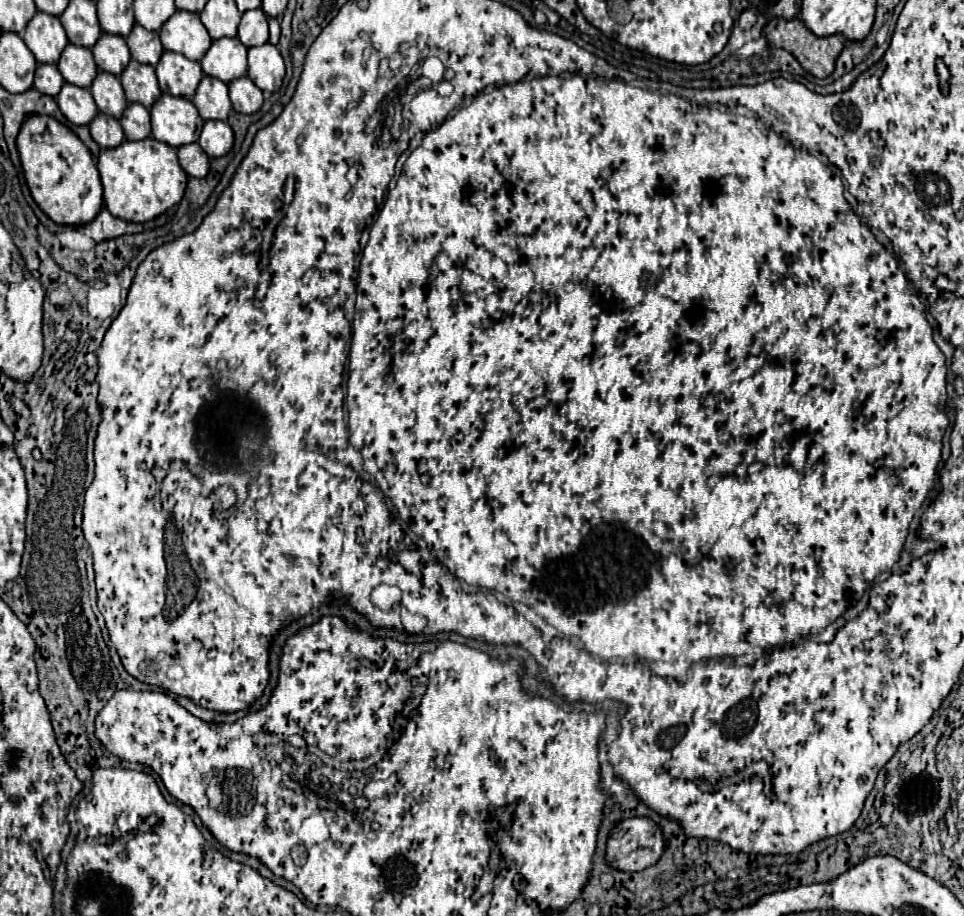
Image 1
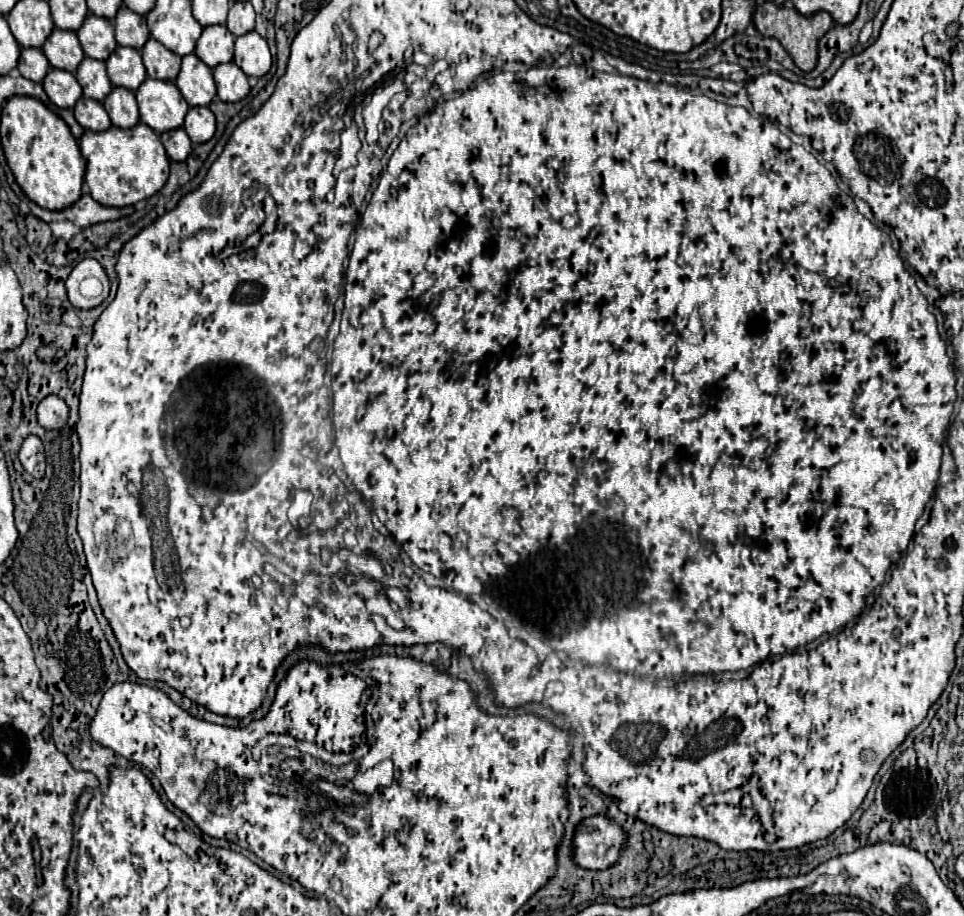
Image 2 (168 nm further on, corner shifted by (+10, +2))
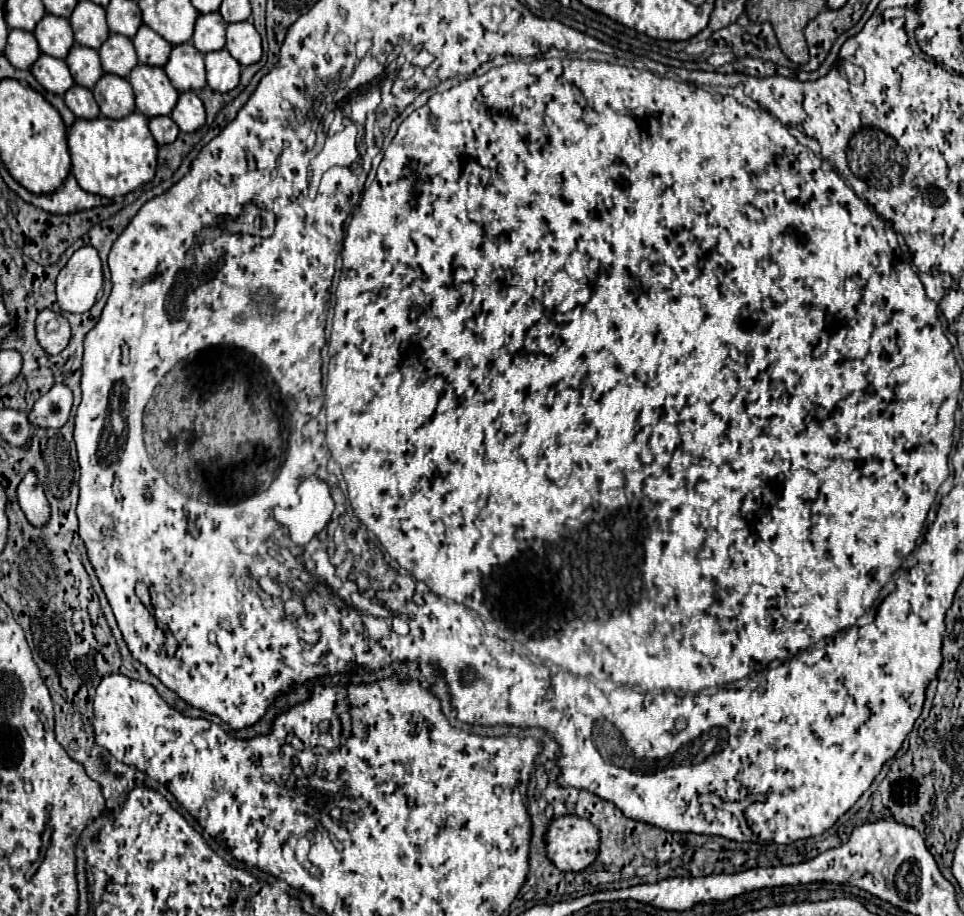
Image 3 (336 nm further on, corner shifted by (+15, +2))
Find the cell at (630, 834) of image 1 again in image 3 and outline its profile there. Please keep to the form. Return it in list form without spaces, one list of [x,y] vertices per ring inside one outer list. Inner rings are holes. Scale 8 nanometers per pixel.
[[[579,816],[555,818],[545,832],[547,858],[559,870],[585,870],[599,852],[597,828]]]

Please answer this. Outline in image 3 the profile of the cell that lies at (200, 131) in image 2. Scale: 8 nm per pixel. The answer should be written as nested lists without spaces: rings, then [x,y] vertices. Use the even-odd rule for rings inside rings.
[[[193,90],[181,92],[175,108],[171,110],[171,118],[179,126],[181,132],[195,132],[205,124],[205,108],[199,96]]]

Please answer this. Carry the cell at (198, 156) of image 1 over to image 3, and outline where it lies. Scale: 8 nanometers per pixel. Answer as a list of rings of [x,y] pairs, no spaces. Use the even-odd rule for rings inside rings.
[[[169,116],[149,118],[149,130],[151,130],[151,134],[153,134],[153,138],[157,140],[159,146],[173,142],[177,138],[177,134],[179,134],[177,124]]]

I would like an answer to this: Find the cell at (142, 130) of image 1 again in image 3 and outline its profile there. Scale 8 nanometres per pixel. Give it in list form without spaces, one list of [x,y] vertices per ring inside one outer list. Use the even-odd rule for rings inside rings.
[[[103,74],[93,88],[93,94],[101,114],[107,118],[125,118],[135,110],[133,88],[125,78],[117,78],[117,74]]]

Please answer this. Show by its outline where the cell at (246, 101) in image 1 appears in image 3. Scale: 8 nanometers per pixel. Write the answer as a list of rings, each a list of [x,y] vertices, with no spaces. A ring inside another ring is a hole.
[[[225,48],[205,54],[205,68],[207,84],[215,92],[229,92],[239,84],[241,64]]]

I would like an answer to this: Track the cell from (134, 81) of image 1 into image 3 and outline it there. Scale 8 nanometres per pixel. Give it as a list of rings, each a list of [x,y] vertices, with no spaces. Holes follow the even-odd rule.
[[[111,34],[99,48],[101,66],[105,72],[117,74],[121,78],[127,78],[129,72],[137,66],[137,54],[133,48],[131,38],[125,38],[121,34]]]

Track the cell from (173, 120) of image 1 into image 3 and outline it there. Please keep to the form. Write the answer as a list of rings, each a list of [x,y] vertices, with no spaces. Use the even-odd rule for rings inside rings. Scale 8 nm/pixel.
[[[137,64],[129,74],[129,82],[135,92],[137,110],[141,114],[145,114],[147,118],[171,114],[173,106],[177,104],[179,92],[173,88],[163,68]]]

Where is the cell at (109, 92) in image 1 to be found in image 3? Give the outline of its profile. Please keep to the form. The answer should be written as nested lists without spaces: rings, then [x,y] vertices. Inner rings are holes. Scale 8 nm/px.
[[[73,46],[65,58],[71,76],[77,84],[85,88],[93,88],[95,82],[103,76],[103,68],[99,62],[99,54],[87,46]]]

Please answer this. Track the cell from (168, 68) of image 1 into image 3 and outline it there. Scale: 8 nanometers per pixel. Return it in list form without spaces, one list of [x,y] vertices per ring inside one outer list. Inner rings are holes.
[[[141,26],[133,38],[135,44],[135,52],[139,56],[141,64],[149,64],[149,66],[165,66],[169,52],[171,52],[171,44],[161,38],[157,32],[153,32],[149,26]]]

